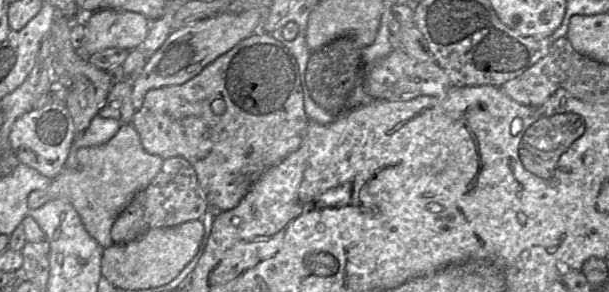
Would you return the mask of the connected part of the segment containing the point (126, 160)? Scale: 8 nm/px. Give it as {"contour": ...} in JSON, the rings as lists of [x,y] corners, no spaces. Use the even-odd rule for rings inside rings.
{"contour":[[[122,124],[117,134],[108,142],[84,147],[77,152],[71,151],[64,168],[52,179],[51,185],[28,195],[28,207],[36,209],[56,199],[71,204],[89,235],[102,248],[108,248],[114,243],[111,228],[116,219],[135,196],[151,184],[160,172],[163,161],[161,157],[145,151],[132,124]]]}

